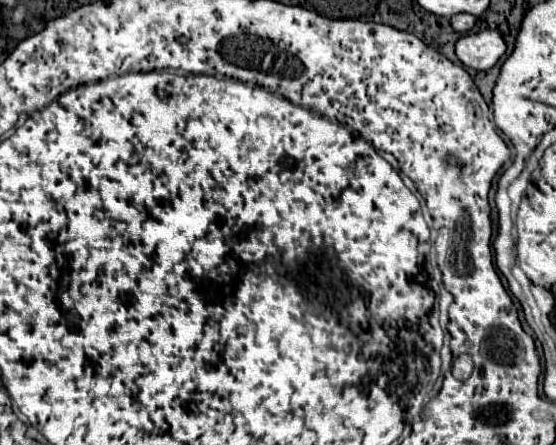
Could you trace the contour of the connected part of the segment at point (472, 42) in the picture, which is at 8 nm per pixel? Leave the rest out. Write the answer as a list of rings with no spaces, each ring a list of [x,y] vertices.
[[[498,31],[462,35],[456,41],[456,57],[470,69],[486,71],[506,53],[506,43]]]

